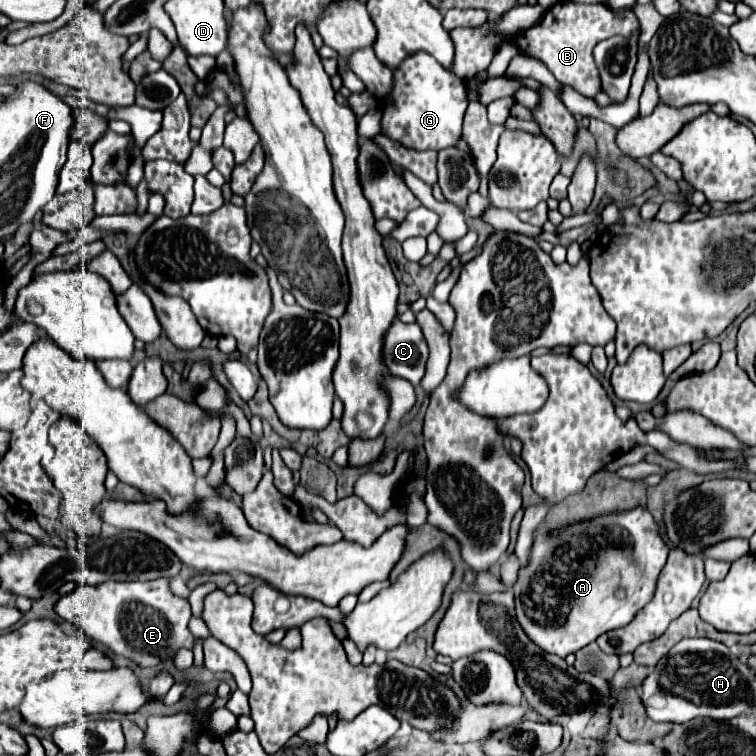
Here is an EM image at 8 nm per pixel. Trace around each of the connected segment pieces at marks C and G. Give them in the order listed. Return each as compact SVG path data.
M399 319L391 325L383 337L383 363L393 377L407 379L417 387L427 361L423 331L417 323L405 325Z
M417 51L393 69L393 89L381 107L381 135L415 151L453 147L461 135L467 103L467 81L445 69L429 53Z

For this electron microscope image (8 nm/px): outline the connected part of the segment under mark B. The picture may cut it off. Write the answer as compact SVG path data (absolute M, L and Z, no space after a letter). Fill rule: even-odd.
M557 1L551 9L547 9L537 27L517 35L517 47L519 53L539 57L559 83L571 85L585 97L595 97L601 91L601 81L597 79L597 67L593 63L593 47L613 35L631 35L635 29L639 29L639 21L629 11L621 15L605 3L585 5L575 1Z

